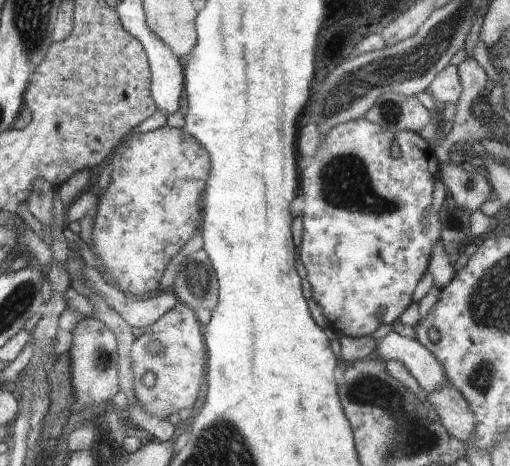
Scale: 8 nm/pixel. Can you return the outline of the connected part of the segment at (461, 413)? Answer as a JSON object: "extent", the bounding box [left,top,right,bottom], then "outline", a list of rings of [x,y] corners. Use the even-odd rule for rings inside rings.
{"extent":[427,385,476,444],"outline":[[[442,385],[437,391],[428,393],[427,400],[437,413],[440,424],[465,444],[473,435],[476,424],[462,393],[452,385]]]}

